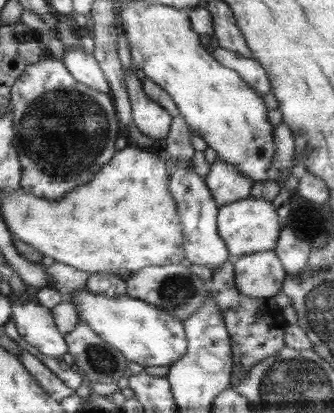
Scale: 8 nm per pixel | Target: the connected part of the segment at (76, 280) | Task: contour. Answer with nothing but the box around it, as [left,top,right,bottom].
[41,261,89,303]

